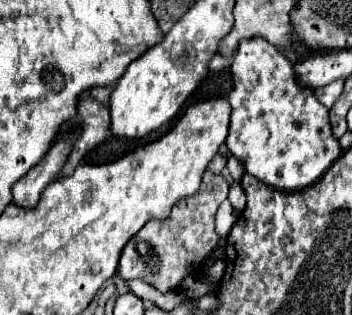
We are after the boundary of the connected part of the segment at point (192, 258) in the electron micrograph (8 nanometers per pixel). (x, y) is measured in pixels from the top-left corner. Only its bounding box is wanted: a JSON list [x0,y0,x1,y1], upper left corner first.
[119,169,229,293]

